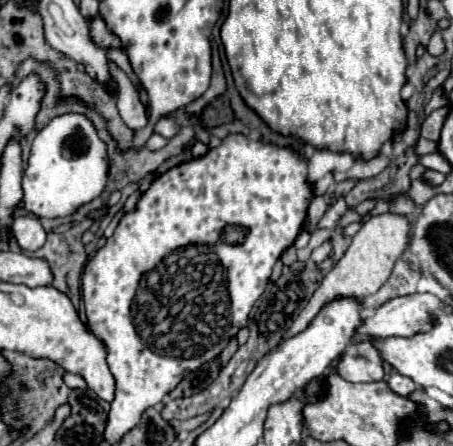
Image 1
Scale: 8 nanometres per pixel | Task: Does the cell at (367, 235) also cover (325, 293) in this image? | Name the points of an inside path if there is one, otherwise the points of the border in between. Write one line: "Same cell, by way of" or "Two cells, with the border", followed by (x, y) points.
Same cell, by way of (363, 267)

